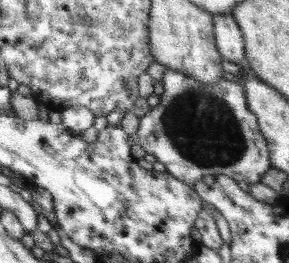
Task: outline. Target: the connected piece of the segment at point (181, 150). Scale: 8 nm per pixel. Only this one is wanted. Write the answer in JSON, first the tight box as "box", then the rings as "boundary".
{"box":[134,68,271,188],"boundary":[[[168,68],[164,73],[162,84],[164,85],[164,93],[159,97],[158,105],[151,107],[151,110],[146,113],[144,116],[139,118],[139,127],[134,134],[135,142],[144,149],[147,154],[153,154],[160,164],[164,164],[166,167],[166,172],[171,174],[174,178],[180,180],[180,182],[185,183],[189,187],[194,188],[195,182],[200,182],[204,177],[209,175],[219,175],[225,174],[230,178],[233,178],[236,181],[241,181],[242,184],[256,184],[260,182],[260,179],[268,170],[271,169],[271,159],[270,159],[270,150],[267,145],[267,139],[265,138],[262,131],[259,129],[258,118],[256,114],[249,109],[247,96],[244,94],[245,88],[232,82],[230,80],[221,79],[218,82],[212,85],[204,85],[204,82],[199,80],[194,80],[193,78],[188,78],[185,74],[182,74],[178,70],[171,70]]]}

